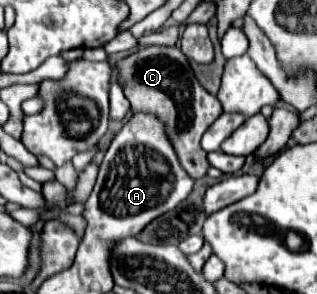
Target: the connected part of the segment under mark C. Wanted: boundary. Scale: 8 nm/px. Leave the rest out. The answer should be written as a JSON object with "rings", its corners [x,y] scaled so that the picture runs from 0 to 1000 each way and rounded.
{"rings":[[[454,156],[429,184],[379,204],[372,238],[372,279],[385,286],[391,320],[410,340],[423,381],[492,388],[524,422],[524,449],[543,476],[543,497],[562,524],[574,571],[606,605],[650,599],[662,558],[650,517],[631,497],[631,476],[637,456],[662,435],[662,422],[700,388],[700,361],[681,327],[656,320],[631,293],[574,170],[524,156]]]}

